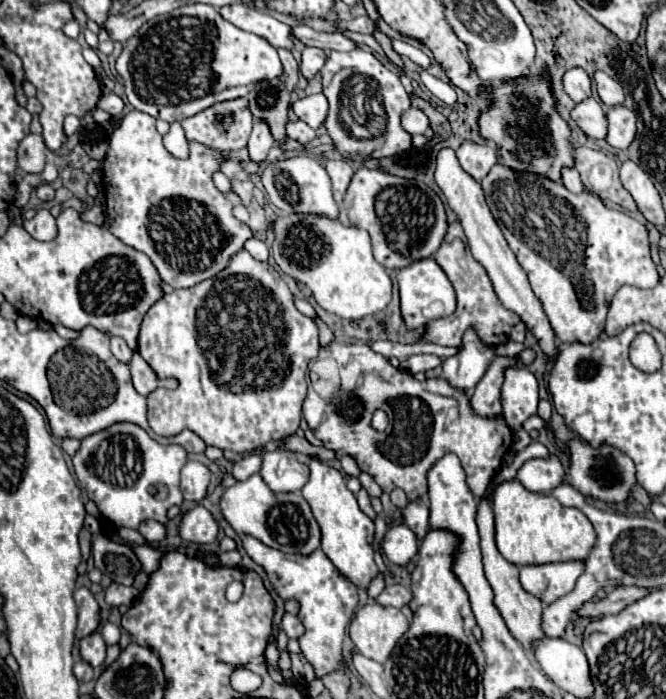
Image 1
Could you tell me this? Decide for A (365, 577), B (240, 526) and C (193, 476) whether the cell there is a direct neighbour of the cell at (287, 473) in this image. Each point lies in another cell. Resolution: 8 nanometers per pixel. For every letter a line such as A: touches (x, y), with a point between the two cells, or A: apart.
A: touches (309, 475)
B: touches (273, 490)
C: apart

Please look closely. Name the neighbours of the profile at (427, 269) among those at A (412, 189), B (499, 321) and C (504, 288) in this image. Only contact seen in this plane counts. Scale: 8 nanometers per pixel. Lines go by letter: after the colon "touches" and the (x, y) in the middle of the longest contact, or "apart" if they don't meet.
A: touches (412, 264)
B: touches (453, 288)
C: apart

